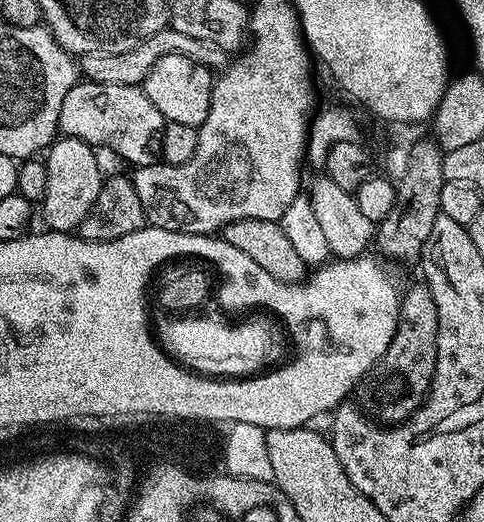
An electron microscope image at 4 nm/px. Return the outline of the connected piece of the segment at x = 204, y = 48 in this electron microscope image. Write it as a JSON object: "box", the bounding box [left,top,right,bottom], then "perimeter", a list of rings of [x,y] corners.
{"box":[78,26,230,86],"perimeter":[[[171,26],[158,30],[158,34],[150,34],[146,42],[138,42],[134,50],[126,50],[122,54],[109,52],[85,52],[79,57],[78,68],[85,81],[106,86],[140,86],[146,74],[154,70],[158,58],[166,58],[166,54],[186,54],[186,58],[194,58],[194,62],[202,62],[207,68],[220,70],[229,63],[230,56],[214,42],[202,42],[198,38],[189,38],[187,34],[178,34]]]}

